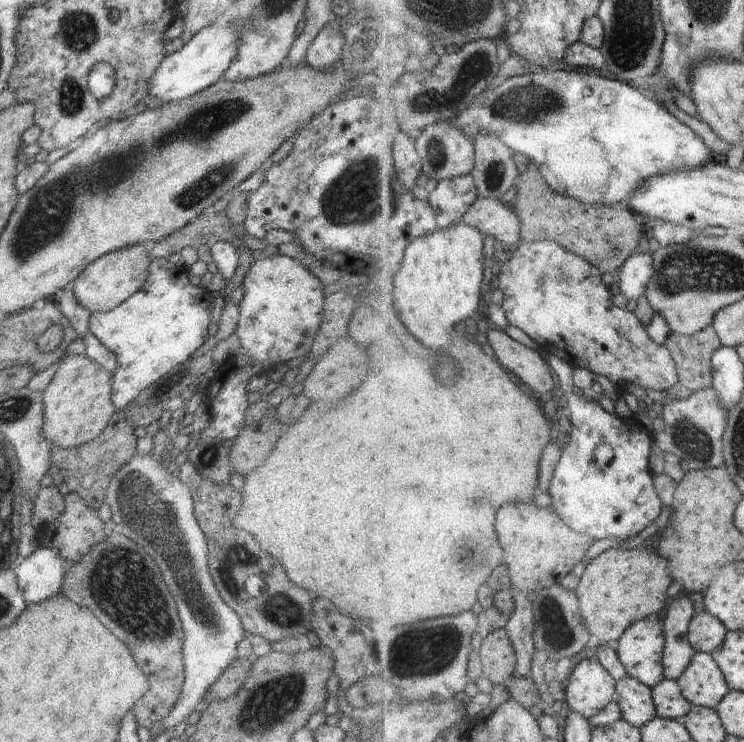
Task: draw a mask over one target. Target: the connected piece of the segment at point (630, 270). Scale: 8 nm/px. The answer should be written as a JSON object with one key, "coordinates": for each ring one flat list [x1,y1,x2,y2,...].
{"coordinates":[[646,250,635,253,619,271,621,294,634,301,646,295,655,274,654,264,653,256]]}

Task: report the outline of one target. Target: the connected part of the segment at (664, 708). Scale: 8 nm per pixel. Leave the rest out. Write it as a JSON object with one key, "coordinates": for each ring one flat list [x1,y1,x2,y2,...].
{"coordinates":[[664,679,657,687,653,687,653,695,658,717,685,721,693,711,694,704,686,698,679,681]]}

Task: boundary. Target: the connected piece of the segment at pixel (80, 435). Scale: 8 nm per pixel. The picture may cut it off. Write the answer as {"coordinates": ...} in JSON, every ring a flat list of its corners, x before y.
{"coordinates":[[85,354,65,356,43,392,44,426,49,442,61,449,90,443,106,429,116,410,112,404,110,373]]}

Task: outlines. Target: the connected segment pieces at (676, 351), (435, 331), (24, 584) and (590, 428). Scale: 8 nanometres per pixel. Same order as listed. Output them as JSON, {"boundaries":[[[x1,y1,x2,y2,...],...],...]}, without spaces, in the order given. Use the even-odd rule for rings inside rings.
{"boundaries":[[[714,325,693,335,673,333,665,346,673,353,680,376,694,376,690,380,693,393,712,387,713,357,725,347]],[[464,220,453,226,440,228,434,234,415,239,409,244,404,259,402,272,396,276,396,308,400,318,412,330,412,334,422,340,430,348,442,348,452,342,450,330,464,318,470,318,478,312,484,296,484,270,486,270,486,254,484,254,485,234,478,228,467,224]],[[38,548,14,570,27,604,37,604,61,593,65,576,64,560,54,548]],[[584,393,580,397,572,394,566,397,566,401,577,430,552,480,556,512,574,530,586,532,592,538,624,540,636,537,664,512,664,502,658,496,655,475,650,469,652,443,657,442,656,435,633,417,625,419,606,412,597,395],[603,444,611,445,615,454,605,467,598,464,596,456]]]}

